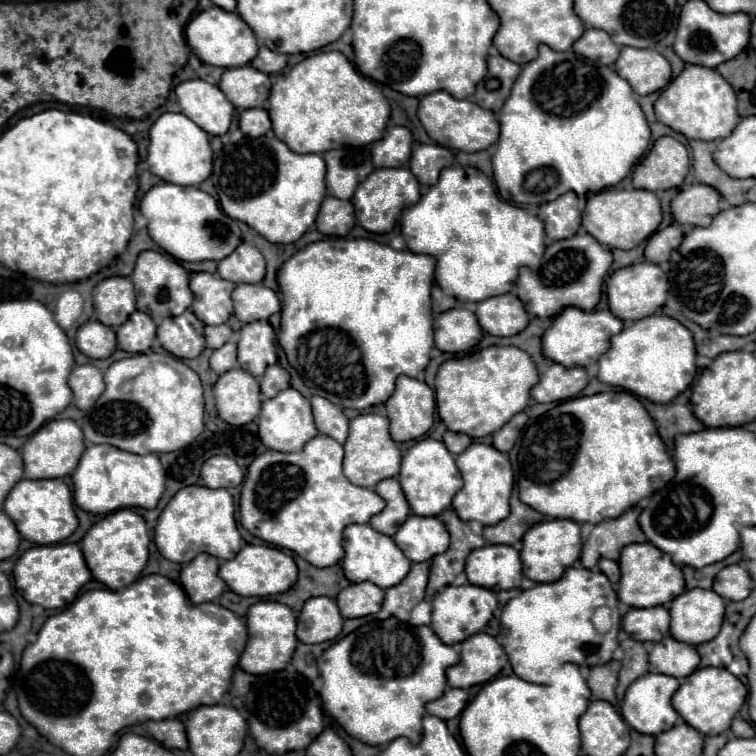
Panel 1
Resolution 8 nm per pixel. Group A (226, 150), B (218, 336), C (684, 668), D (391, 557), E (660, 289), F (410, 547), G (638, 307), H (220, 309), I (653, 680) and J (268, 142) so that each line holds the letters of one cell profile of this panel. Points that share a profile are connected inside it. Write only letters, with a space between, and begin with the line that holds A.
A J
B
C
D
E G
F
H
I

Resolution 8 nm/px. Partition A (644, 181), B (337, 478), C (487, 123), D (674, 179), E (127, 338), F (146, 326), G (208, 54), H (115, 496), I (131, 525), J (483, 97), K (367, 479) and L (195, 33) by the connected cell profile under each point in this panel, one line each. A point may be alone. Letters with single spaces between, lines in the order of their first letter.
A D
B
C
E F
G L
H
I
J
K

